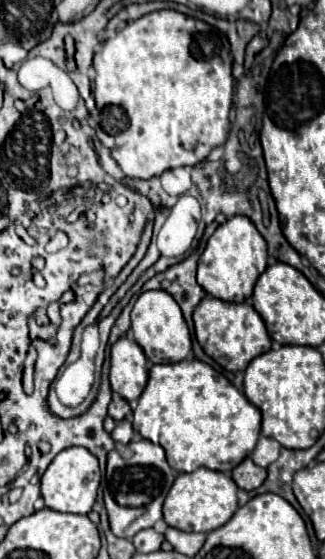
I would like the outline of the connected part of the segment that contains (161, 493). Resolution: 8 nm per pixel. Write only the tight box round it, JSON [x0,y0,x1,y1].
[104,439,176,539]

